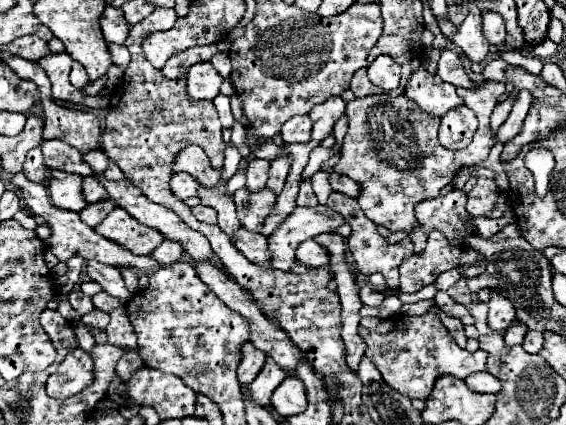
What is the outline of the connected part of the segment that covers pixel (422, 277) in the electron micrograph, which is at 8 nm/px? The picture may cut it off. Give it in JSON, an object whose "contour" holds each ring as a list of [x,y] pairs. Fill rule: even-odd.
{"contour":[[[432,231],[428,247],[422,255],[412,255],[400,265],[400,291],[414,293],[426,285],[432,285],[440,273],[458,265],[476,265],[484,255],[472,247],[456,249],[444,235]]]}

